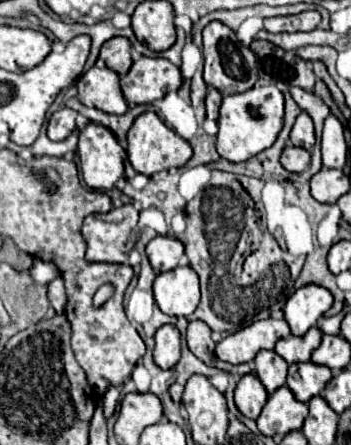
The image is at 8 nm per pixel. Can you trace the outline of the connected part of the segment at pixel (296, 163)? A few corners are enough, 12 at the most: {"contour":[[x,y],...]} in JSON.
{"contour":[[287,145],[281,165],[291,173],[309,167],[309,151]]}

